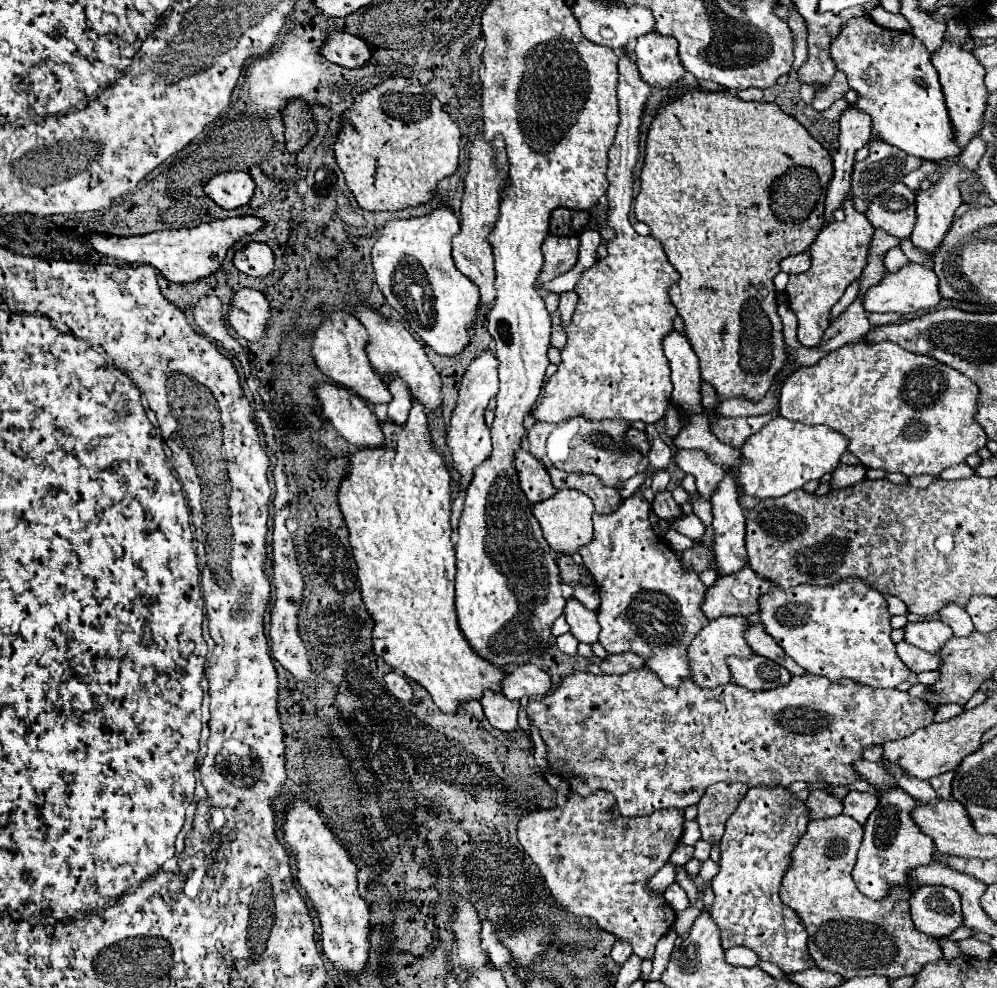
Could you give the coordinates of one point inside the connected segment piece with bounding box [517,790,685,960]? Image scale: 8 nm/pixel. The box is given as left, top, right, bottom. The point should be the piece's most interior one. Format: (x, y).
(597, 863)

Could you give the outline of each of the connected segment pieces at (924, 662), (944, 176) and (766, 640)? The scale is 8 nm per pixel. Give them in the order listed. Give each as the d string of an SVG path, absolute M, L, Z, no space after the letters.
M899 642L897 644L897 654L901 656L901 660L905 660L905 664L909 664L909 668L913 672L925 672L925 670L937 670L943 662L941 656L933 656L933 654L927 654L925 650L909 644L909 642Z
M945 160L945 162L941 162L941 166L945 168L945 170L941 170L941 180L935 182L925 192L917 192L917 222L915 222L915 230L911 234L913 246L917 250L921 250L923 256L927 256L929 260L941 248L941 242L945 240L945 236L947 236L947 232L949 232L949 228L953 224L955 210L961 204L959 184L961 182L969 182L969 180L977 180L977 176L973 174L973 170L961 170L957 166L957 160Z
M751 624L749 632L747 632L747 638L749 638L751 648L753 648L757 654L761 654L761 656L765 656L765 658L771 658L773 662L785 666L793 676L805 674L805 670L803 670L801 666L797 666L793 660L789 660L789 656L785 656L785 650L765 632L763 624Z

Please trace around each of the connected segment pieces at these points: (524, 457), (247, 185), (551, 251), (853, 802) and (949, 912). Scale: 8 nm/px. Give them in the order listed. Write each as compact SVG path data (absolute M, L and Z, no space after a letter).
M527 450L517 452L517 472L519 472L521 488L533 504L547 500L557 492L547 468Z
M227 172L205 184L207 196L225 210L247 206L255 194L255 182L247 172Z
M547 236L543 244L545 266L539 274L539 284L545 284L561 274L565 274L577 262L579 238L577 236Z
M851 790L851 792L843 798L843 814L855 818L859 824L865 824L867 816L875 810L877 802L879 802L879 798L877 798L875 794Z
M919 886L911 900L911 916L917 930L945 938L963 926L959 892L947 886Z

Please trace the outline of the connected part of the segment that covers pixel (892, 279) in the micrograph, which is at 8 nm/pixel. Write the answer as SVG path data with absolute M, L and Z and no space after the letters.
M909 262L895 274L885 274L885 280L869 288L869 292L863 298L863 306L867 312L897 312L901 316L927 312L931 308L937 308L939 302L941 302L941 294L937 288L937 276L933 268L917 262Z

